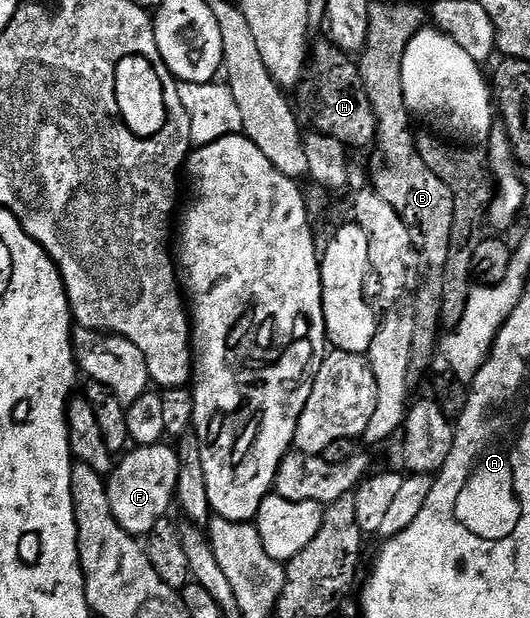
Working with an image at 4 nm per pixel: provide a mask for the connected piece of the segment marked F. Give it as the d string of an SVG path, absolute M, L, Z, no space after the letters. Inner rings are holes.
M162 441L146 447L134 446L128 453L120 456L107 479L109 504L115 521L119 521L119 525L129 535L148 535L160 519L170 514L169 506L174 506L178 481L179 457L168 442Z

